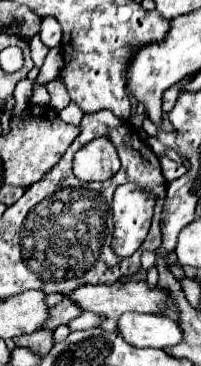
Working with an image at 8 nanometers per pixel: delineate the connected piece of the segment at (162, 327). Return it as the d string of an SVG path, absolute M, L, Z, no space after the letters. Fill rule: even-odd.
M124 313L118 321L118 333L134 347L166 349L182 341L182 331L176 321L162 315Z

